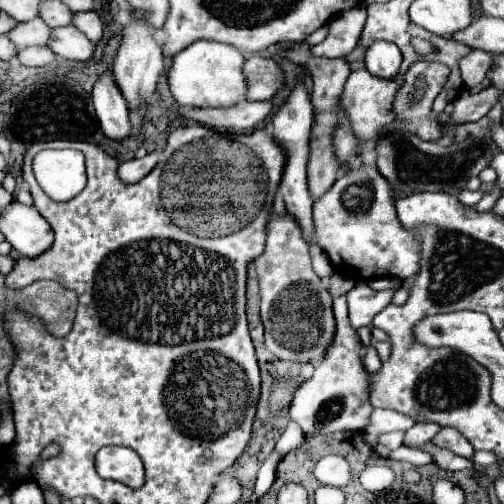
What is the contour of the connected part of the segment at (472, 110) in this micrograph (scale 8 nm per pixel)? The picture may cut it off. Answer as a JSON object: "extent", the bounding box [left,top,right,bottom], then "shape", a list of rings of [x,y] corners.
{"extent":[448,86,500,124],"shape":[[[490,86],[478,94],[470,94],[468,90],[462,90],[458,94],[458,98],[454,100],[454,112],[452,112],[448,124],[466,124],[466,122],[480,120],[498,102],[498,96],[500,94],[494,86]]]}

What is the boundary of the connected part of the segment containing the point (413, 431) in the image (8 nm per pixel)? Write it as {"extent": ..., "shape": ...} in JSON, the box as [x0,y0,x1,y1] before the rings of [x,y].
{"extent":[404,422,438,446],"shape":[[[418,422],[418,424],[414,424],[408,432],[406,432],[406,436],[404,436],[404,444],[408,446],[408,444],[424,444],[424,442],[428,442],[428,440],[432,440],[432,436],[438,432],[438,424],[434,424],[434,422]]]}

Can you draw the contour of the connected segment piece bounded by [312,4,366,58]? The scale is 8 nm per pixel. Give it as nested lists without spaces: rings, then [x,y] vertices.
[[[354,6],[340,12],[328,22],[328,36],[312,48],[312,54],[324,58],[344,58],[348,56],[360,40],[360,32],[366,22],[366,6]]]

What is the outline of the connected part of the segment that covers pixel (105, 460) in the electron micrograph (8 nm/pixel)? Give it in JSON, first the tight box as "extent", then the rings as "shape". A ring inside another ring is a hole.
{"extent":[95,446,144,488],"shape":[[[104,446],[95,456],[95,468],[102,478],[118,480],[132,488],[144,484],[142,460],[130,448]]]}

